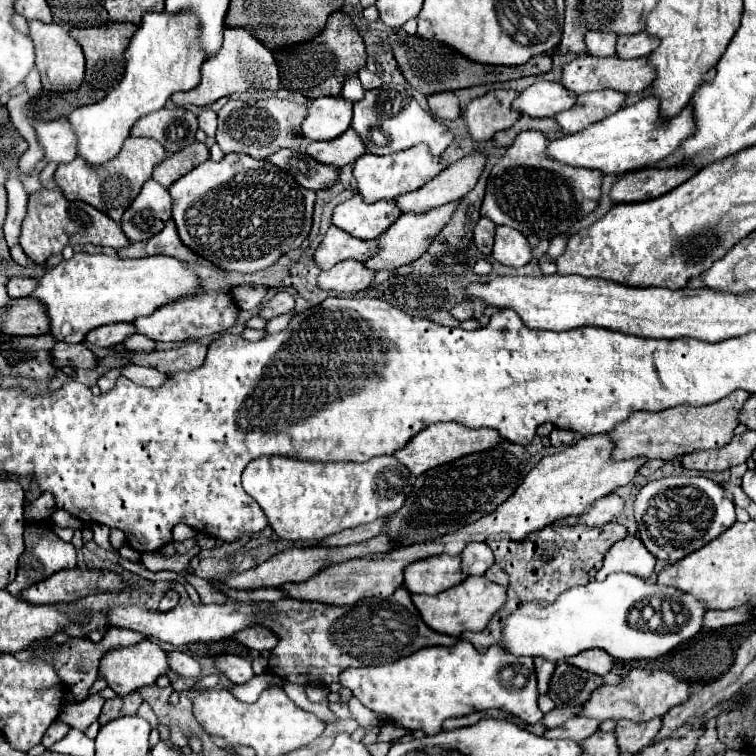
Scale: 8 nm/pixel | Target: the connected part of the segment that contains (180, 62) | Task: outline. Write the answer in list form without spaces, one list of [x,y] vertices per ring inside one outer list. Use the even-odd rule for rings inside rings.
[[[149,12],[143,16],[125,52],[125,76],[119,86],[97,104],[71,112],[69,122],[79,136],[79,156],[89,164],[103,164],[115,158],[133,124],[155,110],[161,110],[175,92],[191,90],[201,82],[205,52],[199,44],[199,18],[193,12]]]

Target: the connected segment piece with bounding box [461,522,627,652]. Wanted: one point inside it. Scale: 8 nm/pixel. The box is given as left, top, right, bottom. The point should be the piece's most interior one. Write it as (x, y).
(541, 566)

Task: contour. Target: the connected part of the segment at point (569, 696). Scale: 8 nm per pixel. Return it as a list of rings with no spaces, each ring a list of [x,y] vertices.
[[[561,662],[553,672],[547,694],[557,706],[581,706],[601,684],[605,684],[601,676]]]

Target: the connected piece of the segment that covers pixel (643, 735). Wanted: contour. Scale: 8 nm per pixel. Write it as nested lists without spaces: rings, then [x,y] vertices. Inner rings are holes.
[[[619,720],[615,726],[615,738],[621,754],[637,754],[643,750],[643,746],[649,746],[655,738],[655,734],[661,728],[661,720],[649,720],[649,722],[631,722],[631,720]]]

